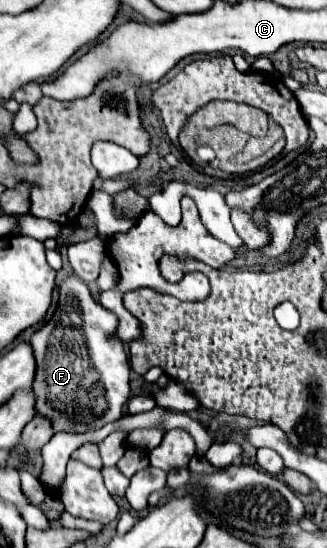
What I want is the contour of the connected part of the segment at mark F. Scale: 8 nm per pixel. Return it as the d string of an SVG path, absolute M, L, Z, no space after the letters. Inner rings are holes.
M66 277L60 285L60 299L52 319L40 327L32 337L32 349L36 357L36 379L34 391L38 395L36 409L46 415L54 423L54 433L58 431L90 431L100 429L106 423L114 423L124 415L124 405L130 397L128 387L128 357L124 351L124 343L116 335L116 315L104 309L94 301L88 285L76 277Z

